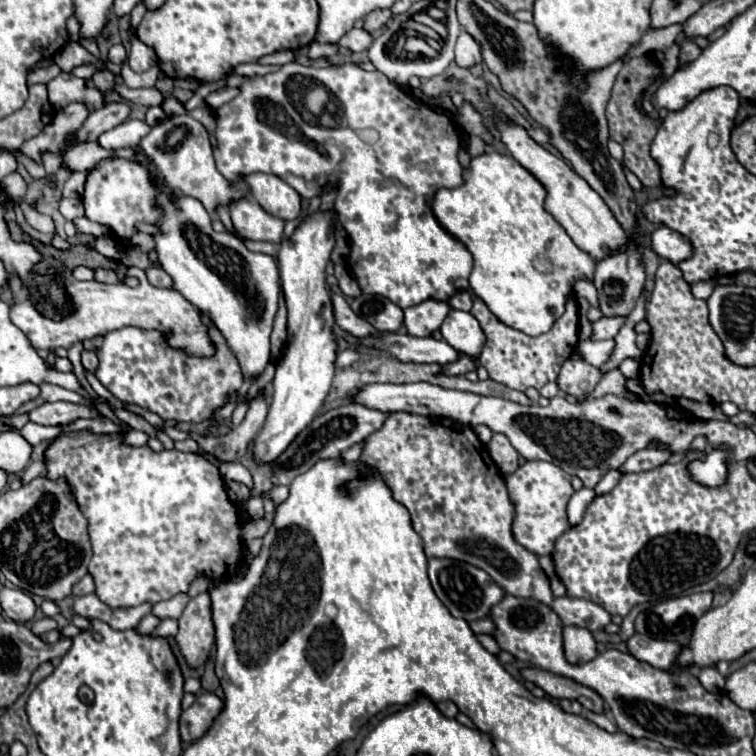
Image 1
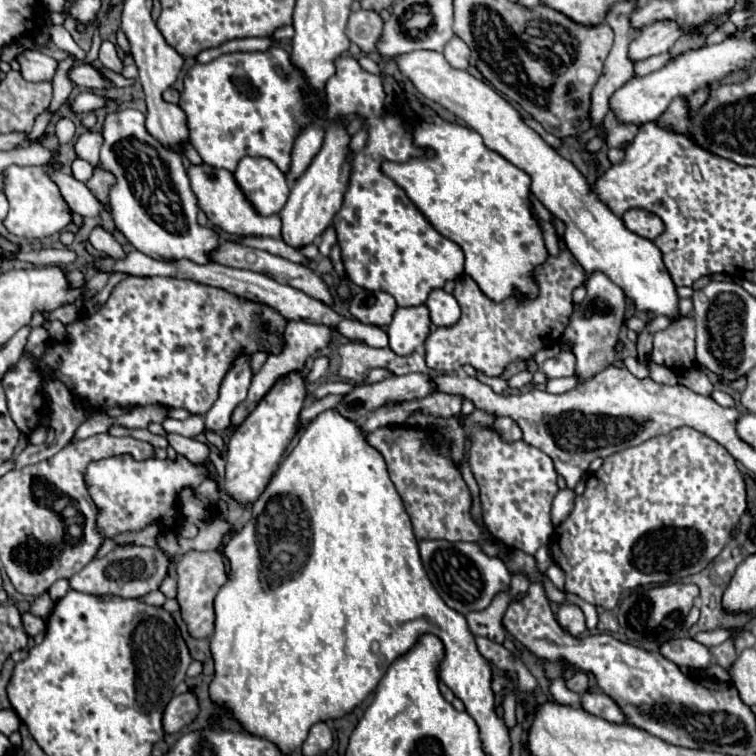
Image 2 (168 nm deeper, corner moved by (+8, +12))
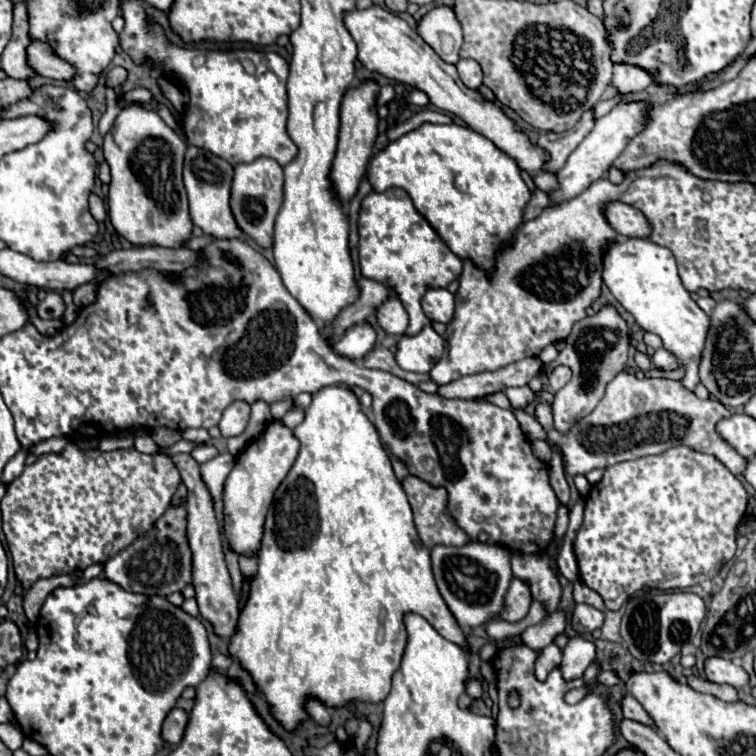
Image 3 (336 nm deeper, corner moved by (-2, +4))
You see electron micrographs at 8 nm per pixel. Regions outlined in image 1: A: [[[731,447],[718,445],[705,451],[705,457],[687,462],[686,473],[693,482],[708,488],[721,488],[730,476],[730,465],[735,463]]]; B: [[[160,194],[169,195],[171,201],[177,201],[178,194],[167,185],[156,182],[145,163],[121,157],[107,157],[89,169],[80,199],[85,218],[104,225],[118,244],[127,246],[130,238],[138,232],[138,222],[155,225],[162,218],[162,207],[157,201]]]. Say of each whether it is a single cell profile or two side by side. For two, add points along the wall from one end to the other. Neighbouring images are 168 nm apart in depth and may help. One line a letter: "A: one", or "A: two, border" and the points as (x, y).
A: one
B: one

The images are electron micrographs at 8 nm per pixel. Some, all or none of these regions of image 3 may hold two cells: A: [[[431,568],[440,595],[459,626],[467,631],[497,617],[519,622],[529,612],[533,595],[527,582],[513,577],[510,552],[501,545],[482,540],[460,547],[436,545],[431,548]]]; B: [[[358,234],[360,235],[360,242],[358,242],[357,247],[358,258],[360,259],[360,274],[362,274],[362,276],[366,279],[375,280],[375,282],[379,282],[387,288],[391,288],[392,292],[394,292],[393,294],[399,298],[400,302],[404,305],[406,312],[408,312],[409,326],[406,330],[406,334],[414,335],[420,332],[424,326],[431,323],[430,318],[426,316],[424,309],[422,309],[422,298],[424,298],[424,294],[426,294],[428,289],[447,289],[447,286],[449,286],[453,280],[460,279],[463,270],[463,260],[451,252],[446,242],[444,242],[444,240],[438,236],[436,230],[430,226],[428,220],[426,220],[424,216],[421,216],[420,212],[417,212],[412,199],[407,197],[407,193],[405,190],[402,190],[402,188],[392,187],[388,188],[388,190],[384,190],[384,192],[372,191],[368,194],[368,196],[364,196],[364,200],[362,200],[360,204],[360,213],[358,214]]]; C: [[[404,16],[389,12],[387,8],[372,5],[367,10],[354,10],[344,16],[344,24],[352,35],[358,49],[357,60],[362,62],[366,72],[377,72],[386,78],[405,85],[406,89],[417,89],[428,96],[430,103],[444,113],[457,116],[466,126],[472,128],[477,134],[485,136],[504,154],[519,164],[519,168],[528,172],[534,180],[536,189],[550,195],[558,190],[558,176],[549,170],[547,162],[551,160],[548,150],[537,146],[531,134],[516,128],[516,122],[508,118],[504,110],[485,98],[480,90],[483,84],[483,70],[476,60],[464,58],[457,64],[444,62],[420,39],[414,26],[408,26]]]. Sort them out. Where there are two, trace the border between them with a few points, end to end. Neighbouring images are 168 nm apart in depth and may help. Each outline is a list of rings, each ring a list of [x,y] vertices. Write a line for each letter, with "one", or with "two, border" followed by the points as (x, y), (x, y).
A: two, border (513, 577), (503, 598), (503, 609), (499, 614), (500, 616)
B: one
C: two, border (455, 65), (458, 76), (469, 87), (477, 89)

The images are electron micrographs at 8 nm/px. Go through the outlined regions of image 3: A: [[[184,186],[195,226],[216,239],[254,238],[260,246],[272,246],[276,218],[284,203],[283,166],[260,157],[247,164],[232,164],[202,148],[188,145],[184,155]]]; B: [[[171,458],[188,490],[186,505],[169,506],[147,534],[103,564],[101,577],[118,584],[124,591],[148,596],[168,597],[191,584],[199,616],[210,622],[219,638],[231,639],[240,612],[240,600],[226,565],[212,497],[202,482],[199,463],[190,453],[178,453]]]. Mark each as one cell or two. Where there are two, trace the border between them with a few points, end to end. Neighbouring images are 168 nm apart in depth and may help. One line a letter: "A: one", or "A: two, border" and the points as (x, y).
A: two, border (233, 167), (230, 185), (230, 209), (235, 222), (246, 237)
B: two, border (186, 505), (185, 529), (188, 546), (191, 551), (191, 583)

